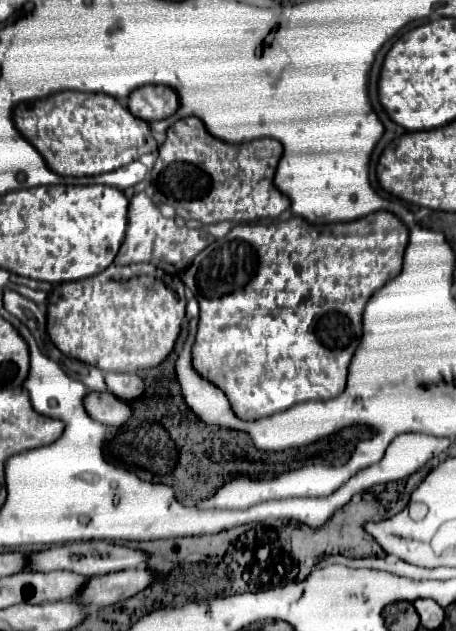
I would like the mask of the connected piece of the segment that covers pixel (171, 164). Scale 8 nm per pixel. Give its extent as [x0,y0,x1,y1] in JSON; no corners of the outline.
[152,117,290,225]

